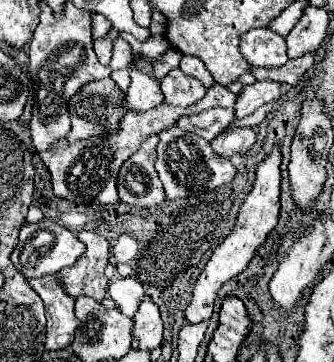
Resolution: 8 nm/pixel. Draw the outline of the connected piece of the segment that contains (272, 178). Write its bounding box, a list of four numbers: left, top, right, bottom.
[185,149,281,321]

